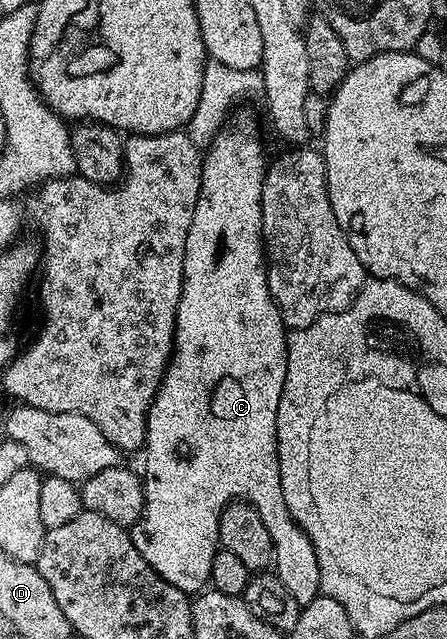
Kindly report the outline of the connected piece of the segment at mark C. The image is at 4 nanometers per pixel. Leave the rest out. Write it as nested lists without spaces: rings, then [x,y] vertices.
[[[230,121],[218,134],[213,137],[203,154],[201,163],[201,187],[199,188],[199,200],[195,204],[195,212],[191,220],[191,228],[187,232],[187,244],[185,245],[185,259],[183,260],[183,280],[181,281],[181,295],[177,305],[173,328],[172,353],[169,363],[165,368],[165,374],[158,384],[157,394],[153,397],[153,403],[149,408],[149,415],[145,424],[145,470],[143,469],[143,505],[141,516],[133,523],[129,530],[129,536],[139,556],[147,560],[147,564],[167,584],[179,588],[187,596],[196,595],[206,589],[211,576],[211,560],[219,549],[217,541],[217,525],[221,519],[221,513],[225,507],[233,502],[247,502],[256,510],[259,520],[267,528],[267,532],[273,541],[273,561],[277,579],[295,596],[299,603],[310,602],[318,597],[321,589],[319,580],[319,560],[315,556],[315,548],[311,540],[303,532],[303,528],[291,516],[291,512],[285,503],[281,477],[279,476],[279,456],[277,455],[277,413],[279,412],[279,396],[283,396],[283,384],[287,376],[287,327],[281,319],[279,308],[269,291],[267,284],[267,272],[265,271],[265,251],[261,241],[261,201],[263,200],[263,180],[267,169],[267,157],[265,158],[265,146],[261,143],[261,134],[253,122]]]

